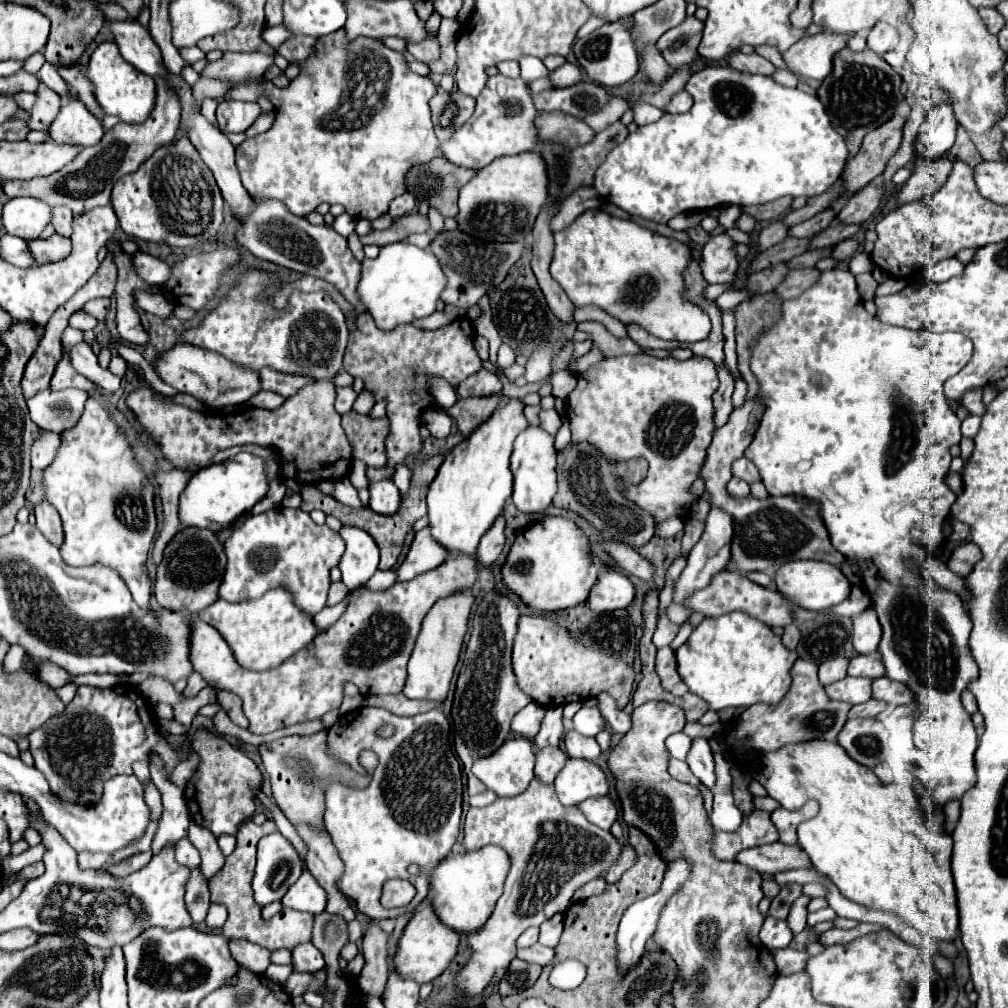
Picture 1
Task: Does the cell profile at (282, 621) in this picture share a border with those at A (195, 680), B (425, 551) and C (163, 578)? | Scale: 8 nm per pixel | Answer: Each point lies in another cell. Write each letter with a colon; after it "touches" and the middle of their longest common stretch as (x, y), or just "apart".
A: apart
B: apart
C: touches (208, 605)

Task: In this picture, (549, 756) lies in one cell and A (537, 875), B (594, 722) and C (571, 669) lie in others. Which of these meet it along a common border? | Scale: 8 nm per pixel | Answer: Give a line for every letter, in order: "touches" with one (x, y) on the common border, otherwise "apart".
A: touches (541, 782)
B: apart
C: apart

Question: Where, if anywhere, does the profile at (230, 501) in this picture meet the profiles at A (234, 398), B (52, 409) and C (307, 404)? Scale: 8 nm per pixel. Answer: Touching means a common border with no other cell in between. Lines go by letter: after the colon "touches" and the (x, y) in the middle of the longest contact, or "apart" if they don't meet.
A: apart
B: apart
C: touches (200, 467)

